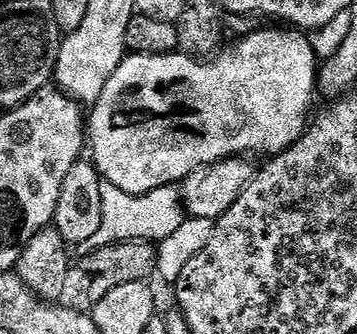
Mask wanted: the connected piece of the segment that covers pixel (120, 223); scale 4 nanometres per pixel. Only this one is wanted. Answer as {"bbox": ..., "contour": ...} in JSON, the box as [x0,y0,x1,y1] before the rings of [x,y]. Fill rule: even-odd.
{"bbox":[90,183,186,249],"contour":[[[105,183],[102,187],[102,227],[98,227],[98,235],[94,235],[90,245],[92,249],[101,249],[107,245],[116,245],[120,241],[151,241],[159,243],[165,241],[170,235],[174,235],[174,231],[178,231],[178,227],[185,220],[186,214],[182,204],[182,193],[176,185],[167,185],[161,189],[144,193],[139,197],[138,195],[130,195],[118,187]]]}

